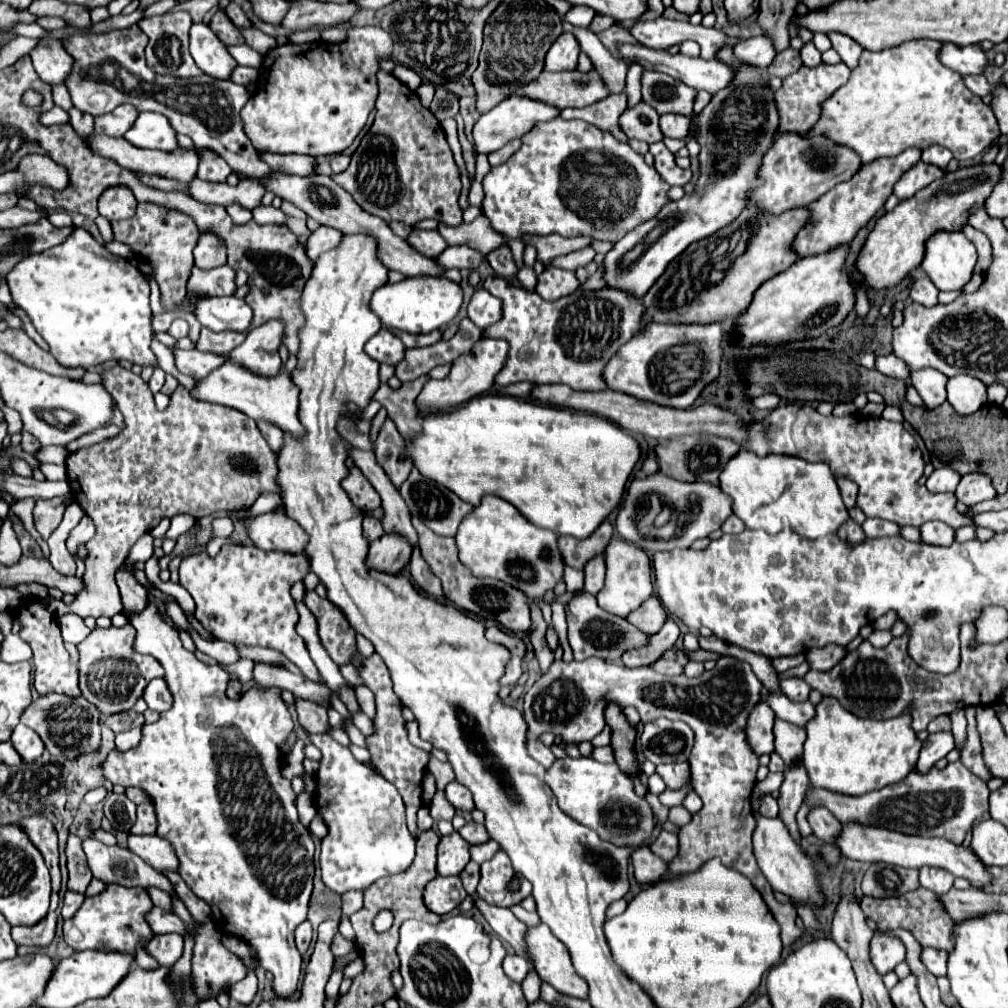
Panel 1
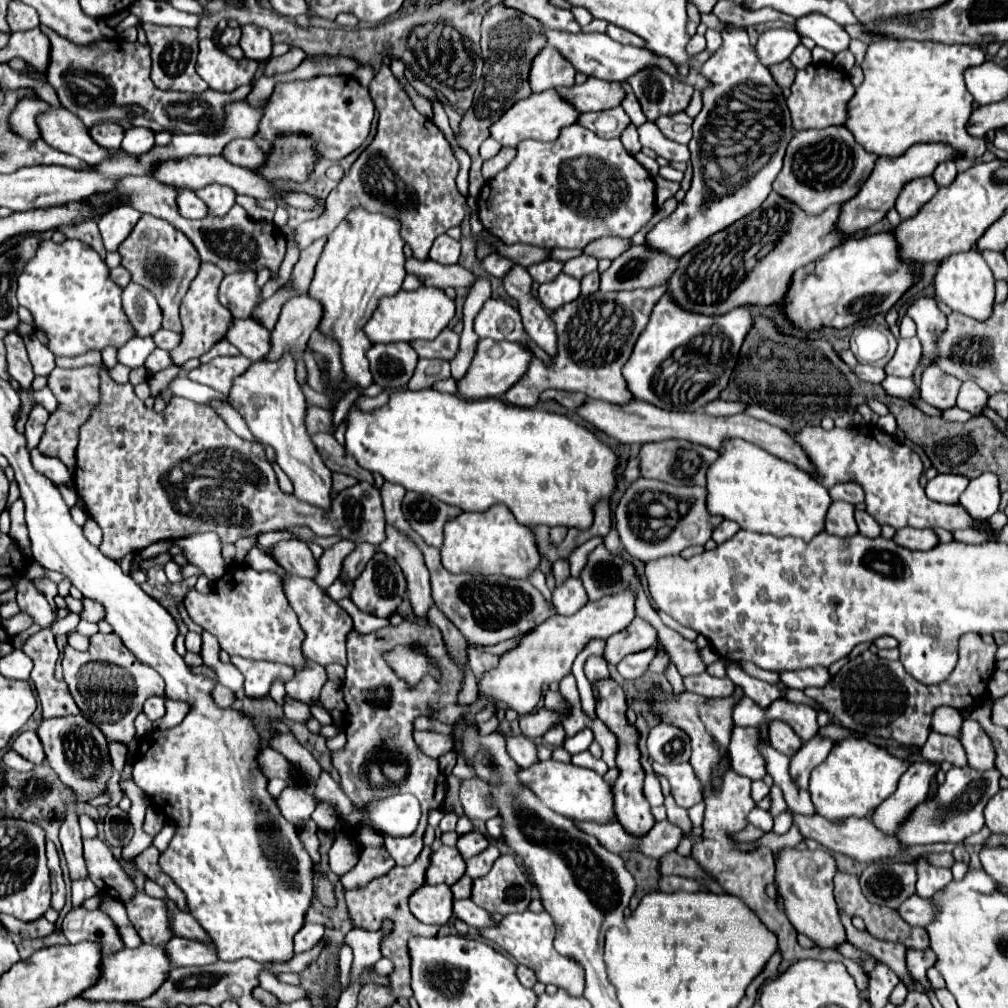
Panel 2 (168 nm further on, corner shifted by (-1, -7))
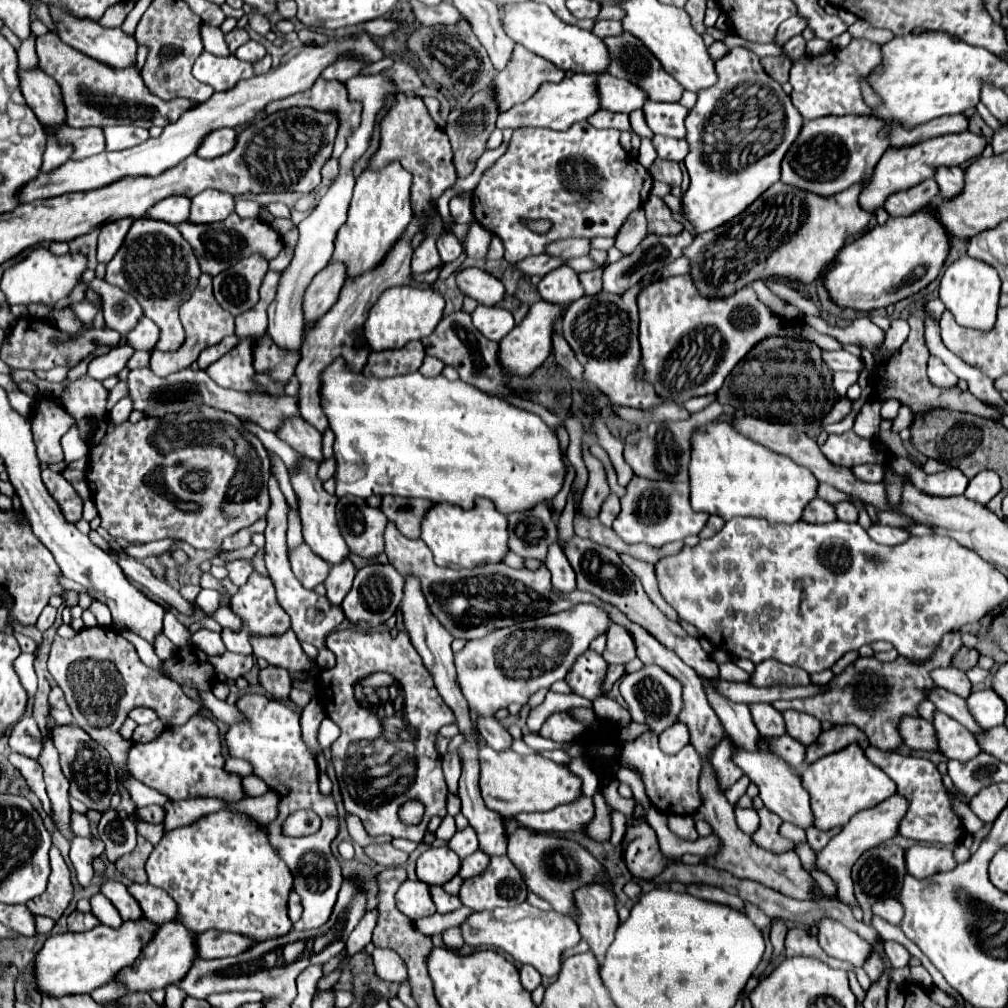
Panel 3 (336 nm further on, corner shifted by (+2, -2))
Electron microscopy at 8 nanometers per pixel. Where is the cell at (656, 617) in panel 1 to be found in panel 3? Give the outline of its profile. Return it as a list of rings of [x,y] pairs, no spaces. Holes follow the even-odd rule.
[[[611,625],[607,629],[607,647],[603,651],[603,659],[607,663],[617,663],[625,665],[635,657],[635,643],[627,629],[619,625]]]

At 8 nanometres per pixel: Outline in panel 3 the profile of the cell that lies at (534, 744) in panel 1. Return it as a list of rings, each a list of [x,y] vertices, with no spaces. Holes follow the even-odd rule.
[[[477,717],[477,731],[485,739],[485,743],[495,751],[509,749],[511,745],[509,731],[495,717]]]

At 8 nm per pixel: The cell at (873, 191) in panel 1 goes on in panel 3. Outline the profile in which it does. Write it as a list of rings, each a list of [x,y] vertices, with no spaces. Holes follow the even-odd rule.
[[[961,131],[961,133],[949,133],[949,135],[939,135],[935,139],[927,139],[923,143],[911,145],[911,147],[901,147],[901,149],[889,149],[877,163],[871,181],[865,185],[861,193],[861,205],[869,211],[875,211],[883,207],[885,199],[891,193],[897,193],[901,189],[909,189],[919,185],[925,179],[931,179],[939,167],[959,167],[965,161],[971,161],[979,157],[985,149],[987,141],[985,137],[973,133],[973,131]]]

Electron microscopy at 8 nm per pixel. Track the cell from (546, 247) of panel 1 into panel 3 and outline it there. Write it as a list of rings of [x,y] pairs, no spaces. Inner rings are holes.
[[[641,207],[641,209],[633,211],[629,215],[627,223],[621,227],[619,237],[615,237],[615,247],[627,255],[641,243],[645,233],[647,233],[647,217],[645,217],[645,209]]]

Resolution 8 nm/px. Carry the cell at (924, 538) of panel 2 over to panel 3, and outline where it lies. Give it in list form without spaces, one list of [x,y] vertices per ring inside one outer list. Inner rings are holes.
[[[873,525],[867,529],[869,537],[881,545],[899,545],[903,543],[903,539],[909,537],[907,531],[899,529],[899,527],[887,527],[887,525]]]

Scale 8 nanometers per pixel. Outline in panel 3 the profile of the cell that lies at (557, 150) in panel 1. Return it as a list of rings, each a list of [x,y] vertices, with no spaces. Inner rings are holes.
[[[583,121],[583,123],[575,123],[573,127],[569,127],[567,131],[551,131],[551,129],[541,129],[541,127],[523,127],[523,129],[515,129],[511,141],[509,141],[509,149],[507,153],[495,161],[489,169],[485,169],[477,189],[473,191],[473,215],[475,219],[487,229],[491,231],[493,235],[497,235],[501,241],[505,241],[505,259],[515,265],[519,261],[523,261],[525,257],[531,257],[531,255],[541,255],[545,253],[545,247],[553,241],[559,241],[559,239],[567,239],[567,237],[587,237],[587,239],[593,239],[593,237],[615,237],[621,229],[621,225],[625,223],[625,219],[629,217],[631,211],[643,207],[643,203],[647,201],[649,197],[649,191],[653,187],[653,179],[649,175],[649,171],[645,167],[641,167],[637,163],[637,159],[633,159],[621,145],[619,145],[619,131],[617,129],[595,129],[591,123]],[[539,219],[547,219],[551,221],[551,229],[547,233],[535,233],[531,231],[525,221],[539,221]]]

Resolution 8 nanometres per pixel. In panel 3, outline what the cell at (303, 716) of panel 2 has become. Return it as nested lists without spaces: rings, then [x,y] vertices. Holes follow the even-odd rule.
[[[269,665],[259,671],[259,685],[273,697],[277,699],[289,699],[289,689],[291,689],[291,677],[287,669]]]

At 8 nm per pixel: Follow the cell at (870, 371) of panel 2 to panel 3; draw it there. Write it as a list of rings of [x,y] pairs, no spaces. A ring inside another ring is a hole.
[[[843,349],[839,351],[823,351],[821,353],[823,361],[827,363],[827,367],[831,371],[861,371],[863,369],[863,359],[861,357],[855,357]]]

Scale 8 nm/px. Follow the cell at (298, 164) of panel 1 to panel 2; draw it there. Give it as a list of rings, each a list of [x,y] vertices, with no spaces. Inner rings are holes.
[[[232,140],[226,144],[222,156],[232,164],[242,164],[246,168],[262,168],[266,164],[266,152],[254,140]]]

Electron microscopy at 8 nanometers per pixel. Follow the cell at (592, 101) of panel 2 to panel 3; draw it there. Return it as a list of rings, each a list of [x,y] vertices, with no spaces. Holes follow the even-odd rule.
[[[601,75],[599,95],[603,109],[619,113],[631,113],[635,109],[641,109],[643,103],[649,99],[649,95],[641,87],[633,85],[627,79],[617,79],[613,75]]]

